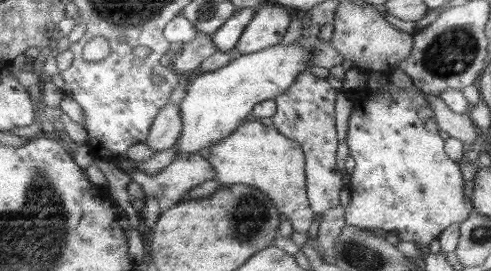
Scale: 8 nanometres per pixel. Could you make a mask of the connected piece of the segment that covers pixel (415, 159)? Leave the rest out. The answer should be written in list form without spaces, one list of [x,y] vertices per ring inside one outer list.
[[[388,84],[384,92],[375,97],[357,93],[347,93],[353,104],[349,112],[346,145],[349,156],[354,160],[353,169],[348,173],[350,201],[343,207],[344,222],[360,229],[378,228],[386,232],[394,230],[399,240],[416,244],[416,255],[421,255],[450,224],[460,224],[469,214],[474,214],[470,198],[463,194],[463,180],[458,163],[449,160],[443,152],[443,140],[438,135],[431,106],[423,97],[423,92],[412,84],[398,88]]]

